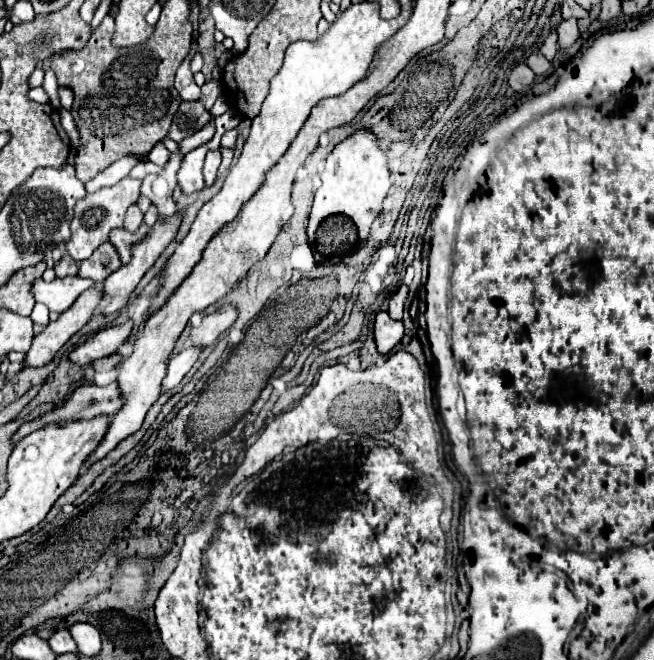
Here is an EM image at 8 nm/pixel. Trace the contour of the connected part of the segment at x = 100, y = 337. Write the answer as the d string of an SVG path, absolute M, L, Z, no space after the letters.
M128 319L124 325L116 325L116 327L108 327L108 329L98 331L84 345L76 347L70 353L70 361L84 367L90 361L96 361L100 357L108 357L108 355L116 353L132 337L132 327L134 327L134 321Z

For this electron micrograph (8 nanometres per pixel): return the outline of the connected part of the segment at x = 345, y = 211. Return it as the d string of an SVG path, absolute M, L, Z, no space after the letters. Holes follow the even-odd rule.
M360 129L340 141L326 159L326 167L320 175L322 185L314 195L310 217L340 217L340 227L348 229L348 221L356 223L356 237L362 241L370 233L372 221L382 211L382 201L392 185L392 173L388 169L388 157L380 149L380 139L370 129ZM328 211L340 211L340 215L328 215Z

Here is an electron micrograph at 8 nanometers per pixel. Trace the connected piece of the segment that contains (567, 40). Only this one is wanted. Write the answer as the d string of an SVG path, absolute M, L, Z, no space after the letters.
M566 19L558 25L558 43L562 49L570 49L576 39L578 39L578 27L576 27L576 19Z

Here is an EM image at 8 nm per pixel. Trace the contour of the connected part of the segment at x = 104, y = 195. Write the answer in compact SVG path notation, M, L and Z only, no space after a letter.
M122 179L116 185L102 187L96 193L92 193L86 199L82 199L82 201L76 203L76 207L74 207L74 219L72 219L72 237L66 243L66 249L68 249L68 253L70 253L72 259L76 259L76 261L88 259L92 255L92 251L100 243L108 241L112 229L124 227L126 209L132 203L136 203L138 197L140 197L140 183L142 183L140 179Z

